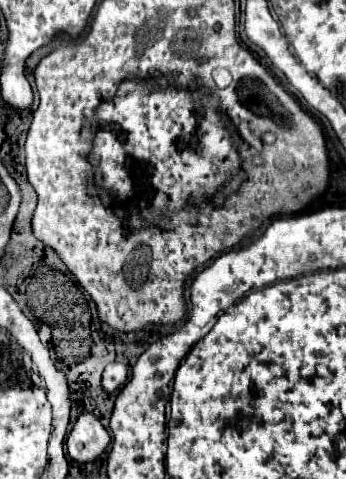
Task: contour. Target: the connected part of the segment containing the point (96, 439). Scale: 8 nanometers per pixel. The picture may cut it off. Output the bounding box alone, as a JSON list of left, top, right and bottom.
[67,412,111,462]

